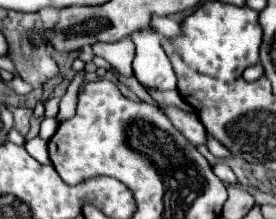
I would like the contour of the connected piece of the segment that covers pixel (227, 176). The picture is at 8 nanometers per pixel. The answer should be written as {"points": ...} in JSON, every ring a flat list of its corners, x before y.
{"points":[[219,162,219,164,215,164,213,166,213,172,225,182,225,184,235,184,237,182,237,178,235,178,235,174,233,174,233,170,225,164,225,162]]}

